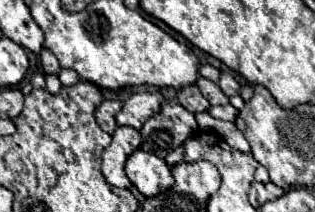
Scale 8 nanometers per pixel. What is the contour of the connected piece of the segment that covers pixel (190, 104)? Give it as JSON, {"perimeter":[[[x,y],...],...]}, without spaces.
{"perimeter":[[[186,86],[178,92],[178,100],[180,104],[192,112],[192,114],[198,114],[198,112],[208,112],[210,110],[210,102],[200,94],[200,90],[196,86]]]}

